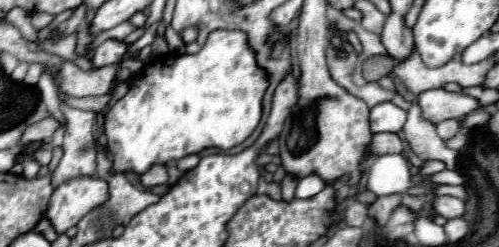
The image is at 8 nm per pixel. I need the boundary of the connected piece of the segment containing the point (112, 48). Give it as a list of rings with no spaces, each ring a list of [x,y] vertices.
[[[107,39],[105,43],[99,45],[99,51],[93,53],[93,65],[95,67],[105,67],[105,65],[113,65],[113,63],[121,63],[123,57],[129,53],[129,45],[123,41],[115,41],[115,39]]]

